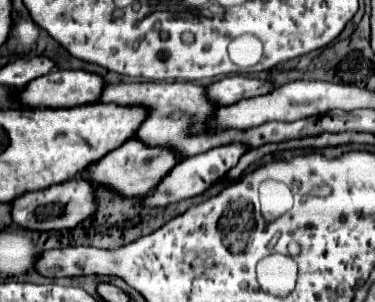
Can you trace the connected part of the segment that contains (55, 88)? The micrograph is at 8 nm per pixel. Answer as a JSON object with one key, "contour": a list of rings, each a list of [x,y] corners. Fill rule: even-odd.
{"contour":[[[52,71],[30,81],[18,101],[26,107],[76,107],[94,103],[100,97],[104,81],[86,71]]]}

